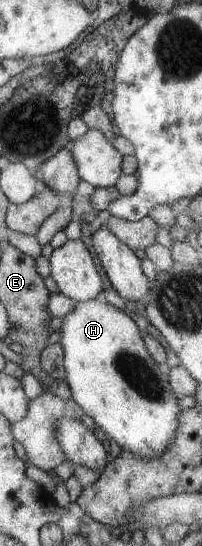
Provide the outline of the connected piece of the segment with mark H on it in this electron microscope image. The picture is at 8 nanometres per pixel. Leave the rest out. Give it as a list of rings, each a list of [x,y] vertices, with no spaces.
[[[101,296],[76,301],[74,309],[60,318],[58,345],[62,347],[64,378],[70,388],[71,398],[108,435],[107,438],[111,438],[121,449],[126,449],[142,459],[160,457],[176,437],[181,409],[178,409],[177,397],[170,389],[169,374],[164,373],[146,351],[134,321],[123,311],[102,300]]]

